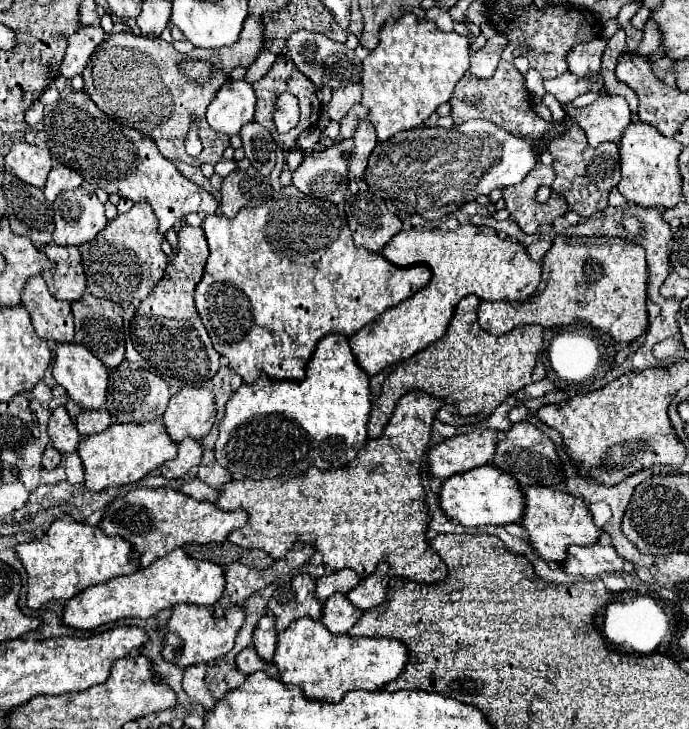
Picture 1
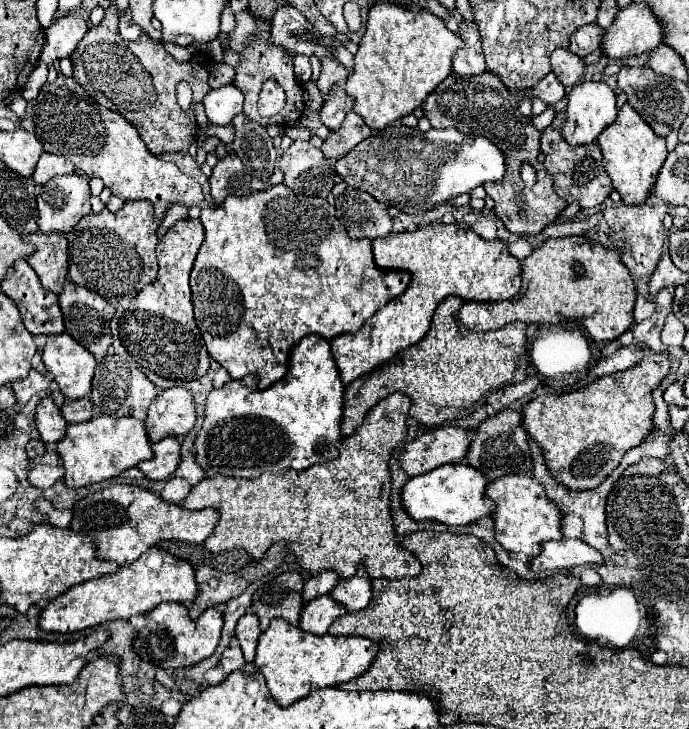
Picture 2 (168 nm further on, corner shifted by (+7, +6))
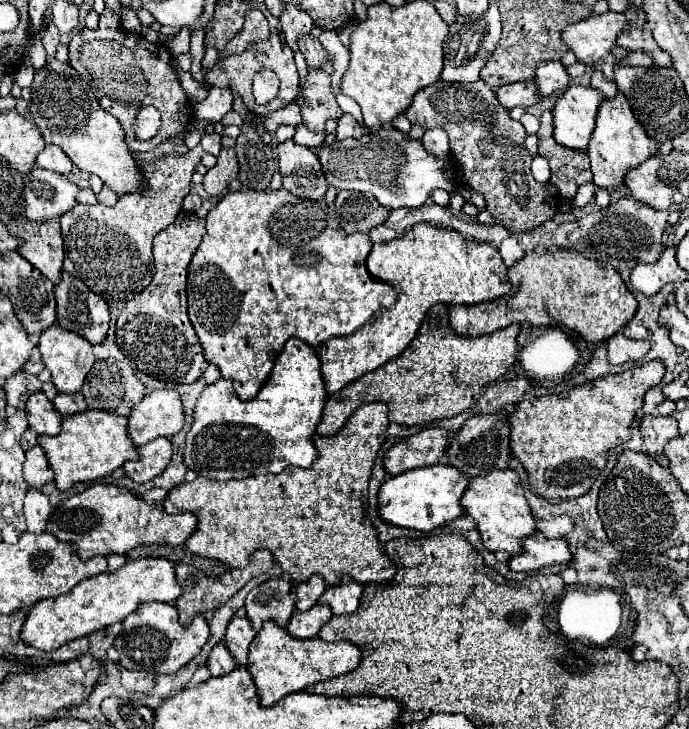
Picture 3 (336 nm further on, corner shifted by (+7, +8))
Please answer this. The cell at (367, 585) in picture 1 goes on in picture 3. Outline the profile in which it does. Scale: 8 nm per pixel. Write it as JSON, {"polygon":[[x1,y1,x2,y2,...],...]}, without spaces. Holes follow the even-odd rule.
{"polygon":[[343,576,341,584,337,586,329,586,319,602,331,606,333,614,353,614,359,608,359,598,363,594,363,584,355,582,349,576]]}

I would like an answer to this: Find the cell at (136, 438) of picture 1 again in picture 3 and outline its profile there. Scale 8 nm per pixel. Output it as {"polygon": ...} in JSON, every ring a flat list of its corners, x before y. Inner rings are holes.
{"polygon":[[85,410,81,414,67,416,63,420,61,434,39,436,39,444,47,452,51,470,55,472,55,484,59,490,67,490,77,482,89,482,113,474,125,462,137,458,137,446,131,444,127,434,127,418,109,414,103,410]]}

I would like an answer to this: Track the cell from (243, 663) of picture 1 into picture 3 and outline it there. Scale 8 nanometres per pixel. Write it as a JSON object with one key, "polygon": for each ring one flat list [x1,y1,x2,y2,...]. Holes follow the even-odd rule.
{"polygon":[[223,642,211,650,211,656,207,660,207,668,209,668,211,676,225,676,237,668,235,660,231,658,231,652,227,650,227,646,223,646]]}

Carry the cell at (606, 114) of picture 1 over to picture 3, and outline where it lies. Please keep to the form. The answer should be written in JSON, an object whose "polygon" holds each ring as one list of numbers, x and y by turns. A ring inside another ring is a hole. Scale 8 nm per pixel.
{"polygon":[[569,86,557,100,553,110,553,138,567,148,587,150,595,130,595,118,605,94,591,86]]}

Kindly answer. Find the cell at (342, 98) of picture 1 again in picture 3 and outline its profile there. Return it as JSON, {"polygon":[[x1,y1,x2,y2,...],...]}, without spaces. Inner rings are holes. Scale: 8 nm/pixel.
{"polygon":[[303,36,299,40,299,48,301,48,301,54,307,60,307,66,313,68,313,70,317,70,319,66,323,66,323,62,331,62,331,56,325,52,325,48,321,46,321,42,317,38]]}

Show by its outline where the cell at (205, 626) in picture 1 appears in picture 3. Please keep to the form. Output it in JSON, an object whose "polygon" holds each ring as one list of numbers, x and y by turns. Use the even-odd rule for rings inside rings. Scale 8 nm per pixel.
{"polygon":[[143,604,123,620,123,630,115,640,119,664,129,670,147,670,157,674,175,674,191,658,195,658,209,638,209,622,205,616,195,616,189,626,179,624,173,604]]}

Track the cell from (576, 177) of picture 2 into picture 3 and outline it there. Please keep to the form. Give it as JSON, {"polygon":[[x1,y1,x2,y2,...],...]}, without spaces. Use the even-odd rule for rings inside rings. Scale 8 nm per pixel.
{"polygon":[[551,110,543,112,539,128,539,154,545,156,551,164,551,184,559,190,559,196,567,202,575,198,575,190,581,184,593,182,589,170,589,158,585,150,571,150,559,146,553,138,553,114]]}

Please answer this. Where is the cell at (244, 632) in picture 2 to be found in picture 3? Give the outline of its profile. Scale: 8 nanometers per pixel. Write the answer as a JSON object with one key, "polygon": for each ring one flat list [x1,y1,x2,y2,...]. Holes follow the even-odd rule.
{"polygon":[[235,616,229,626,227,626,227,634,225,634,225,644,231,650,231,654,235,656,235,660,239,662,239,666,247,666,247,654,249,654,249,644,255,638,255,630,251,628,251,622,247,616]]}

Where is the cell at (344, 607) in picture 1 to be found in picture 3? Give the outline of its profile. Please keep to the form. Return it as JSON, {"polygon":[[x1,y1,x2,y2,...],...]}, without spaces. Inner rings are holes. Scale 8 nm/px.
{"polygon":[[315,604,307,612,293,612,291,622,287,626,287,632,295,638,315,638,321,630,321,626,331,618,331,608,323,604]]}

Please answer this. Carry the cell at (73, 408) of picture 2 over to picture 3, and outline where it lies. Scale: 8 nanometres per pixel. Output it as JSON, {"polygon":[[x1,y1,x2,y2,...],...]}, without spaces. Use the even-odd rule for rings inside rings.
{"polygon":[[59,392,53,400,55,408,59,410,61,416,69,416,69,414,79,414,83,410,87,410,87,402,83,398,83,394,75,392,75,394,65,394,65,392]]}

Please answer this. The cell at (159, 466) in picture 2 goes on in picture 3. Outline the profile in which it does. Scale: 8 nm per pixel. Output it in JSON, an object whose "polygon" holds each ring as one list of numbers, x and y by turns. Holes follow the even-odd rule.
{"polygon":[[155,438,147,442,145,446,139,446,137,462,125,462,123,468,131,480,143,484,159,476,167,468,169,462,171,462,171,440]]}

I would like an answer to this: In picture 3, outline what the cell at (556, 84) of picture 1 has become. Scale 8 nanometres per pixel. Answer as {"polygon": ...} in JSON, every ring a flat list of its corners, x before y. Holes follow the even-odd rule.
{"polygon":[[523,80,523,82,507,84,507,86,501,86,495,92,497,92,499,102,509,110,515,108,515,106,529,108,533,104,543,102,543,96,539,94,539,86,535,86,535,80]]}

